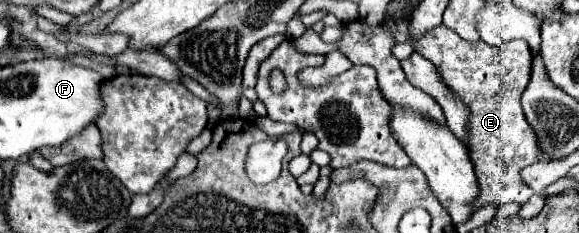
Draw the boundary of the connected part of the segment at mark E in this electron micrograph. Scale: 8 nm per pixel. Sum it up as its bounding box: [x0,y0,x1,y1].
[383,19,539,208]

